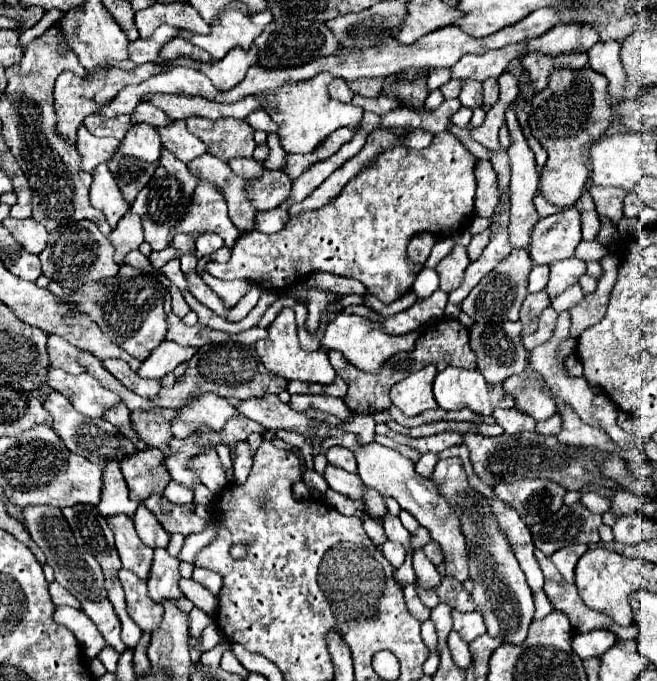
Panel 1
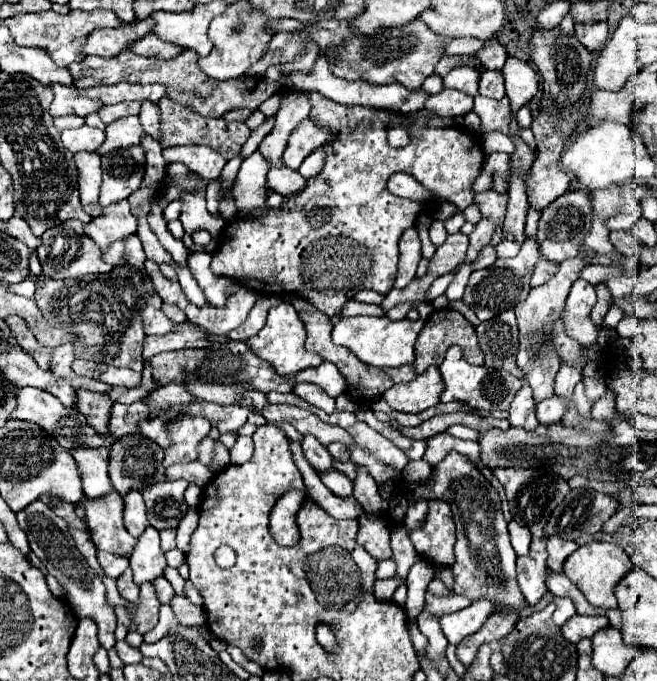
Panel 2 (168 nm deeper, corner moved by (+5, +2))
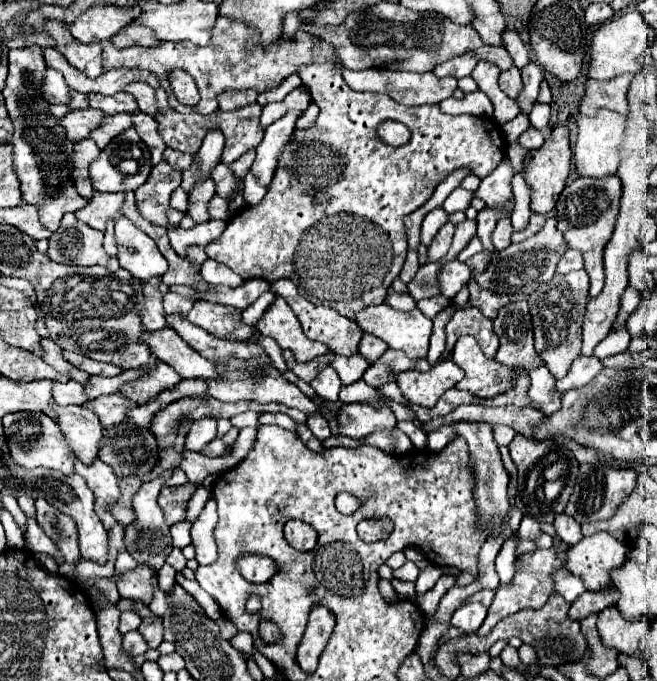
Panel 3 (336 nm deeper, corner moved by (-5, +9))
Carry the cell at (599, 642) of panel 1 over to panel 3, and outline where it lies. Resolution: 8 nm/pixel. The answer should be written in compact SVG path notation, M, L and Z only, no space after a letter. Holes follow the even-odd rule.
M611 588L599 592L599 594L593 594L593 592L585 592L581 594L569 608L569 618L575 620L575 622L581 622L583 618L591 616L591 614L599 614L603 612L605 608L609 606L615 606L619 600L619 592Z

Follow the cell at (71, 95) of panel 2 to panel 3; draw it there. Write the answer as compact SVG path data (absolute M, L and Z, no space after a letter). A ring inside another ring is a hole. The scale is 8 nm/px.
M47 68L45 80L43 80L43 94L47 94L47 100L51 104L69 104L71 102L69 86L63 80L63 74L59 74L53 68Z

